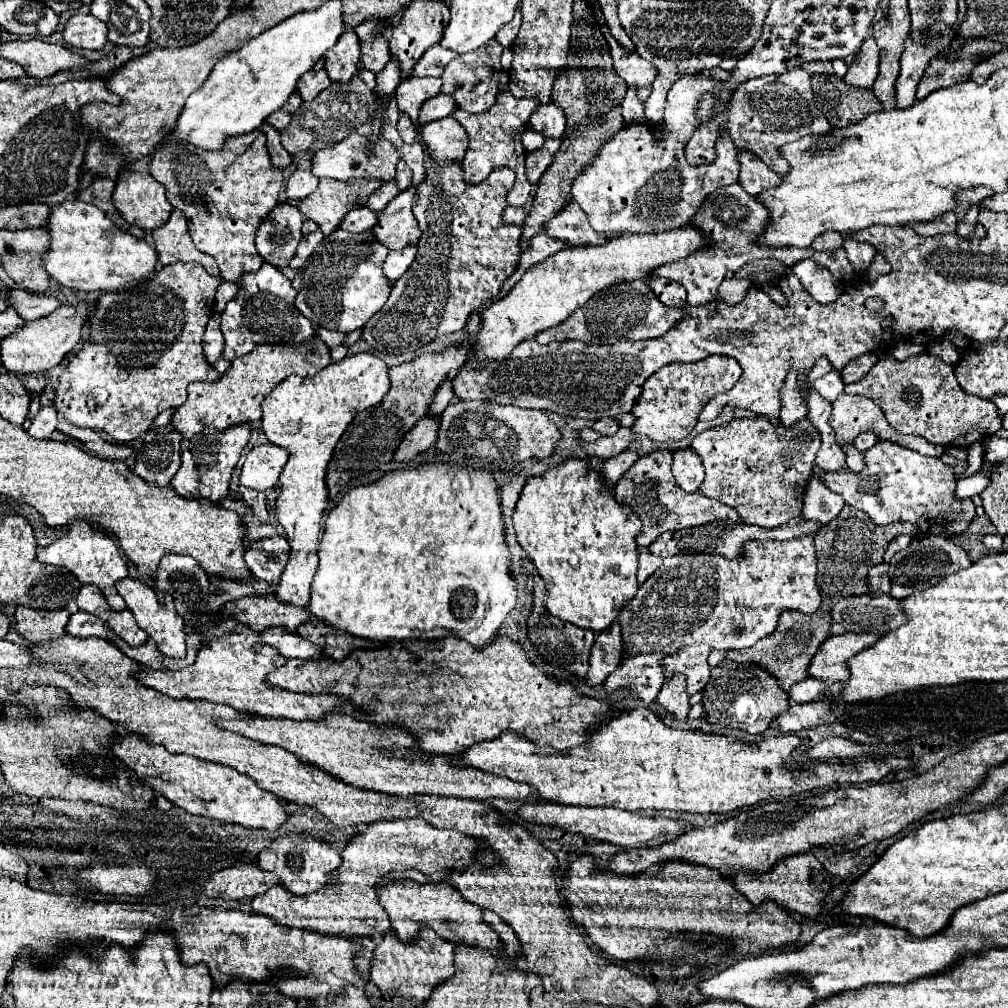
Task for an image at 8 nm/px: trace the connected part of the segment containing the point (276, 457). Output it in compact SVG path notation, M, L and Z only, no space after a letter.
M272 442L256 446L248 452L244 460L240 482L248 488L262 490L262 492L274 488L280 484L280 472L286 460L288 460L288 450Z

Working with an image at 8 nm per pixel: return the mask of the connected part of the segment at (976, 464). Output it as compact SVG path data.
M974 442L974 444L967 448L967 454L967 462L969 466L963 473L964 477L975 474L980 469L983 463L982 442Z

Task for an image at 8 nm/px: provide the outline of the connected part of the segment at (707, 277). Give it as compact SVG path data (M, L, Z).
M740 184L732 186L722 186L714 194L708 196L704 206L698 210L696 218L692 220L692 226L700 228L704 236L708 238L708 246L698 250L696 254L690 254L688 258L680 262L672 262L668 266L662 266L656 270L656 276L670 278L674 282L680 282L688 290L688 304L706 304L716 298L720 282L726 278L726 272L734 274L740 270L744 264L760 258L772 258L782 262L784 266L794 266L800 260L814 260L816 264L830 268L832 264L828 262L830 254L828 252L816 252L812 248L808 250L796 250L794 246L784 246L784 248L774 248L774 246L762 246L758 244L758 238L766 232L770 222L770 212L756 200L752 198Z

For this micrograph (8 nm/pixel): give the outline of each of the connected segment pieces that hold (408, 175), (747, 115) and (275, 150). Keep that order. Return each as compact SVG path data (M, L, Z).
M398 162L398 172L396 172L396 182L400 190L406 190L412 186L412 172L406 168L404 162Z
M792 68L786 74L770 74L764 78L754 78L744 82L740 90L728 102L728 110L708 122L700 124L692 138L688 140L684 154L686 160L694 166L710 164L716 158L716 142L720 132L726 130L732 138L736 150L746 150L756 154L768 168L772 168L778 176L786 176L790 172L788 162L782 158L780 148L792 140L800 140L808 134L828 134L832 130L828 118L816 108L810 74L802 68Z
M268 124L262 126L262 132L264 132L266 138L268 138L268 144L266 144L266 146L268 146L272 164L274 164L276 168L280 168L280 170L284 170L286 166L290 166L290 164L292 164L292 156L282 148L282 144L280 144L280 132L278 132L276 128L270 128Z

